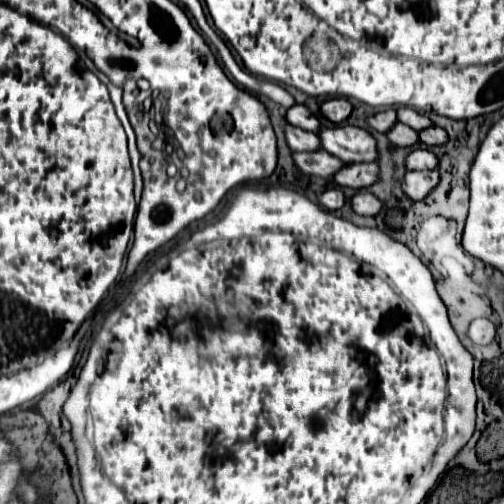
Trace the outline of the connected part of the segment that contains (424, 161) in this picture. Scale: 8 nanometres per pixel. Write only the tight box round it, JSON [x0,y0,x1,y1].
[405,150,437,170]

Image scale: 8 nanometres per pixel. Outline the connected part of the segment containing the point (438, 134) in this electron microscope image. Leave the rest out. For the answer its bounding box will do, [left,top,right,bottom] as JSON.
[419,126,447,146]

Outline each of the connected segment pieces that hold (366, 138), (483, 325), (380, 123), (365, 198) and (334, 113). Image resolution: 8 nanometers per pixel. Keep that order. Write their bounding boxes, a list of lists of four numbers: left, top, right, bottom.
[[317,126,377,164],[467,318,495,346],[367,108,397,132],[351,190,383,216],[319,98,351,124]]

